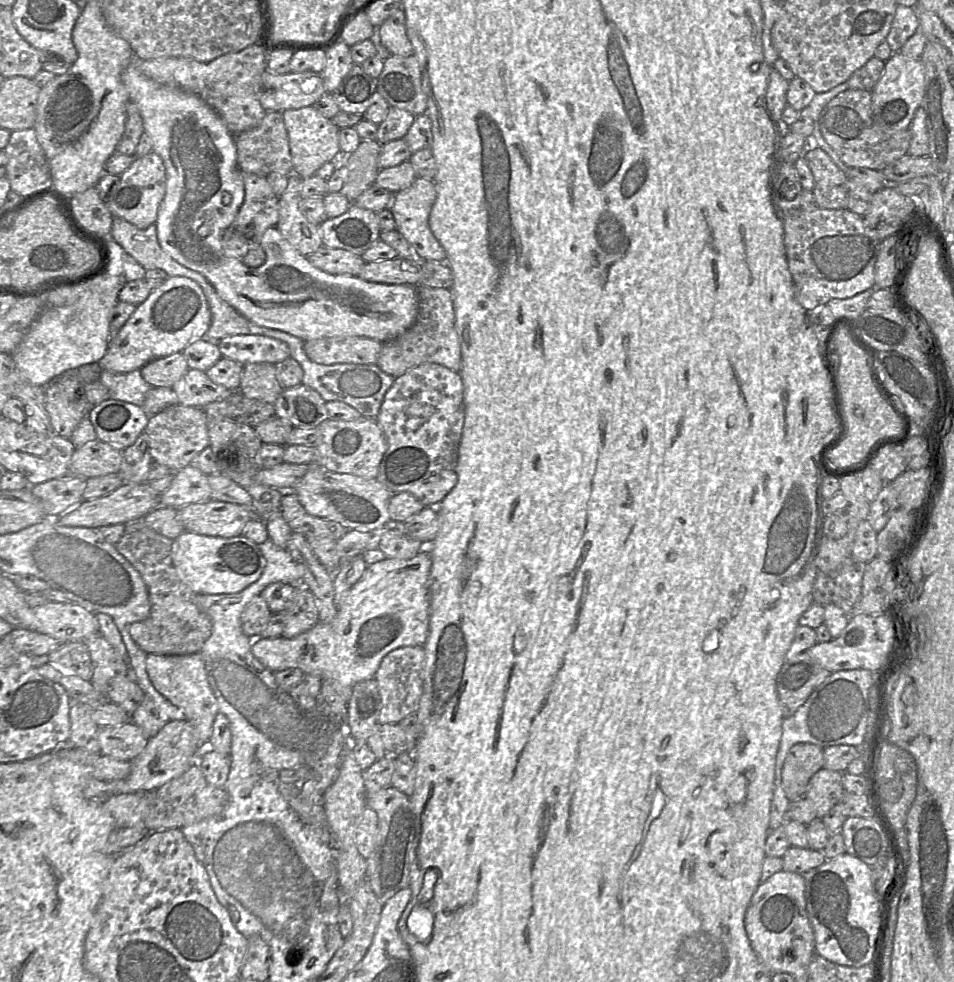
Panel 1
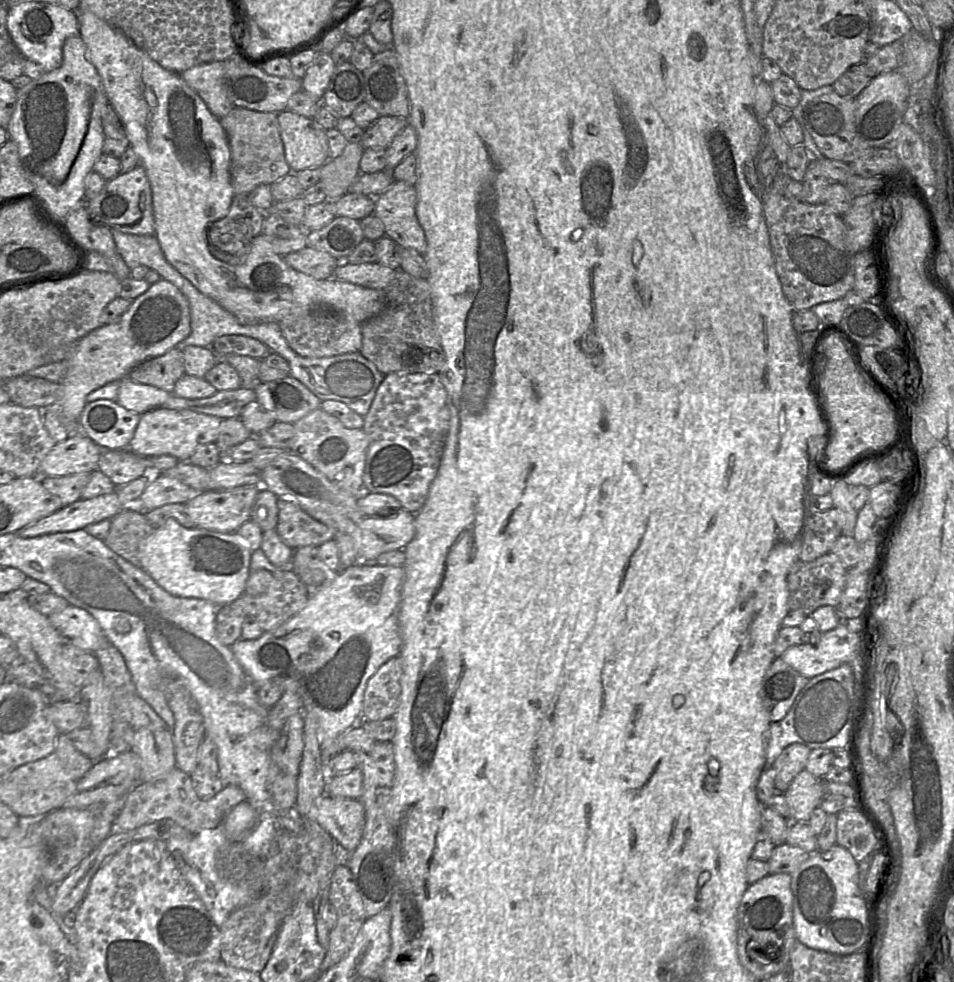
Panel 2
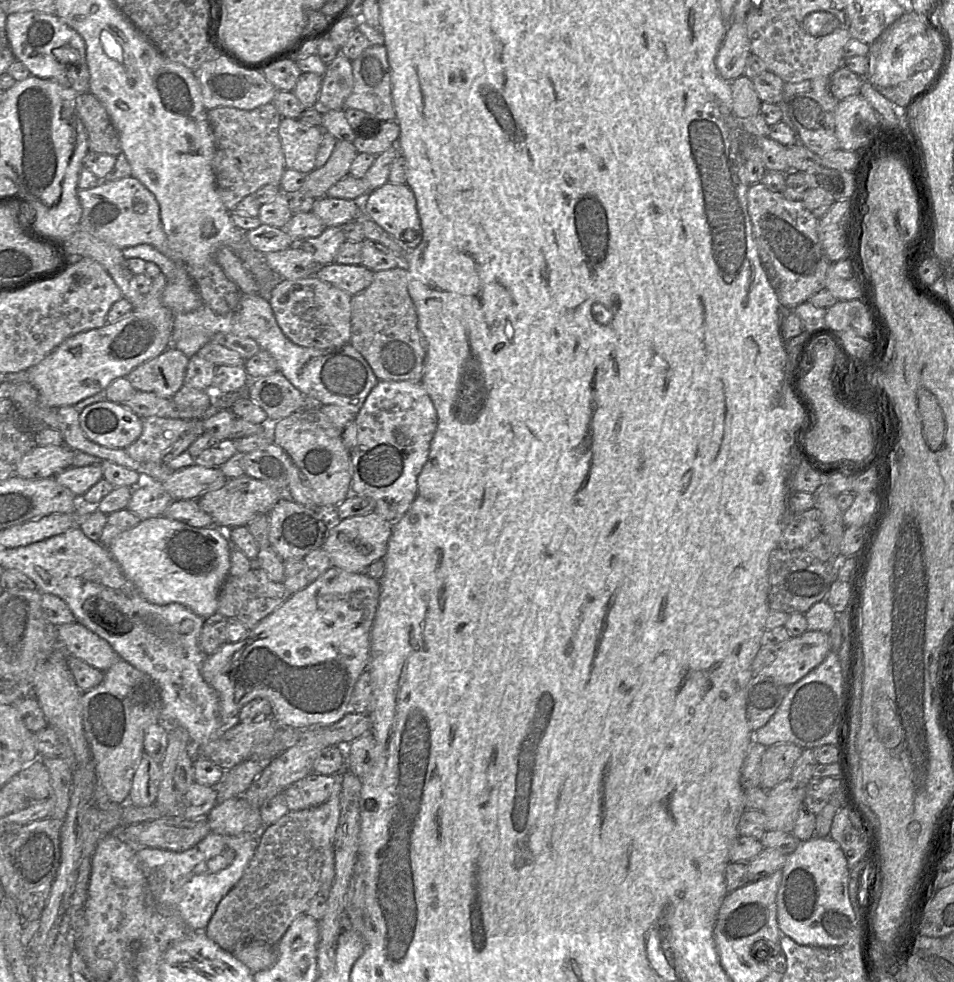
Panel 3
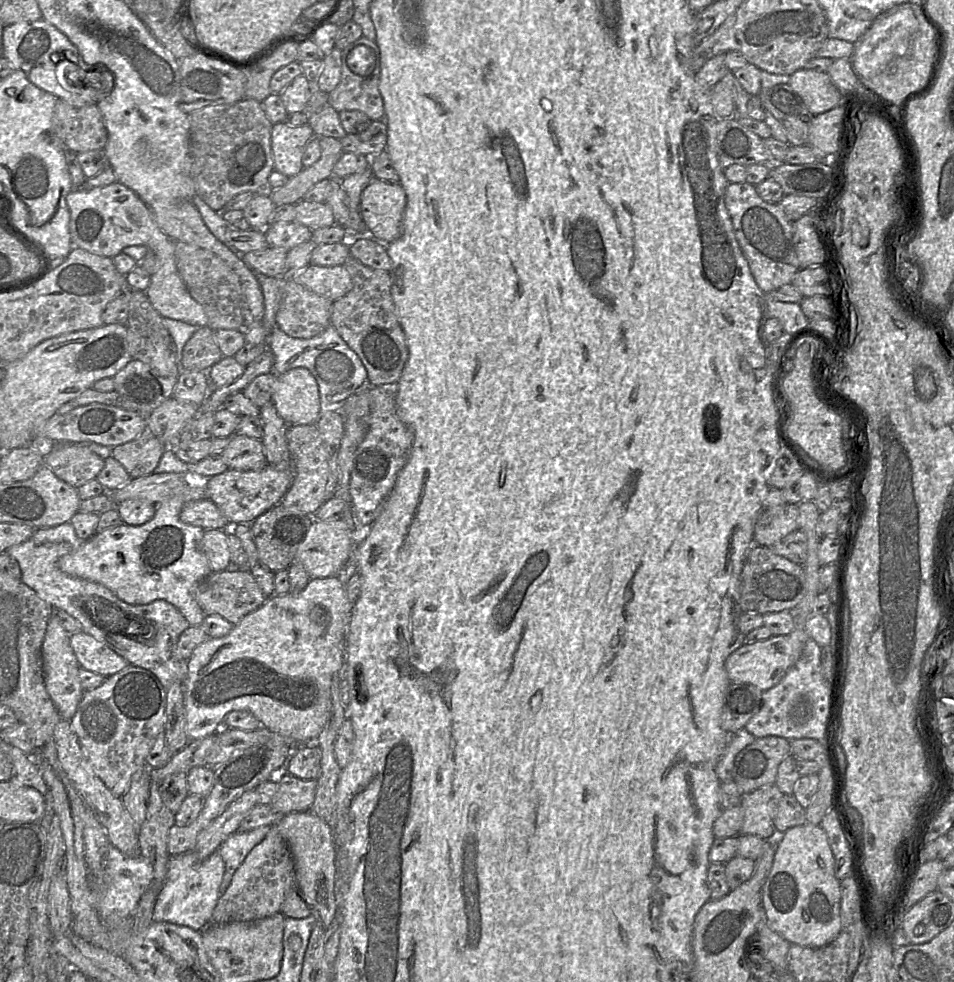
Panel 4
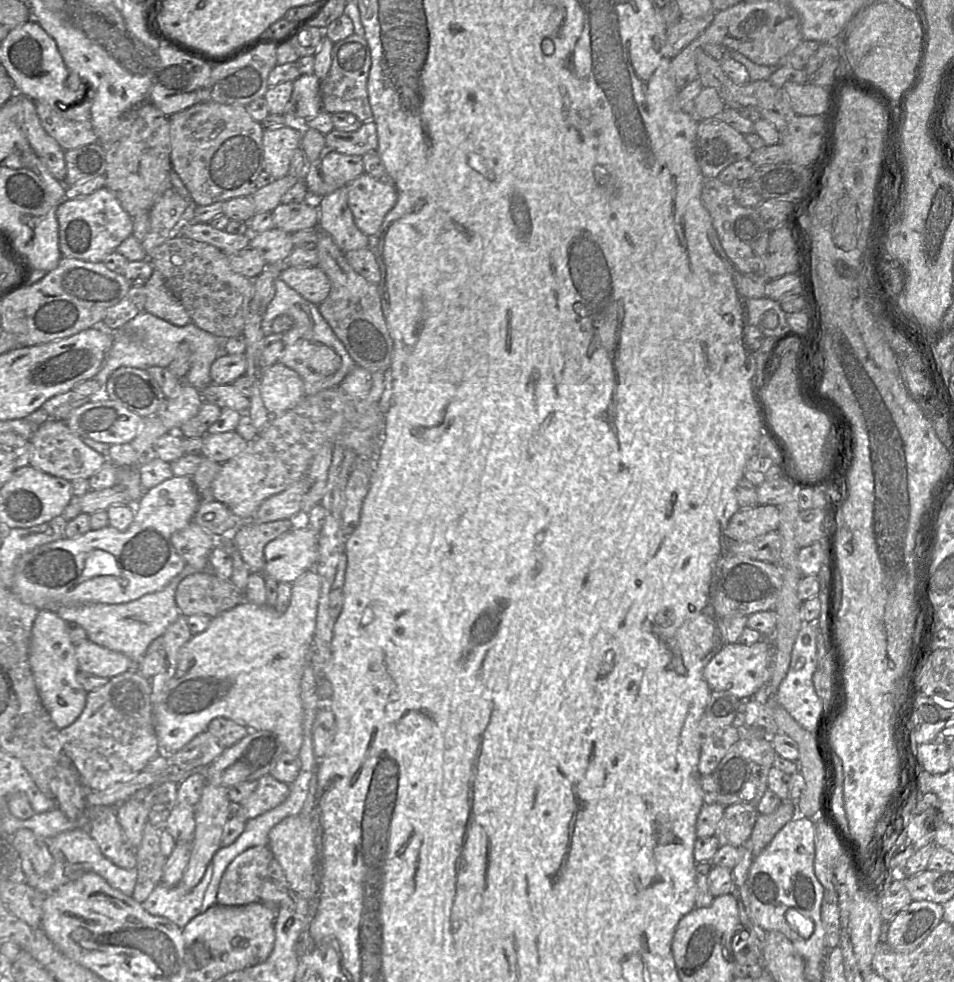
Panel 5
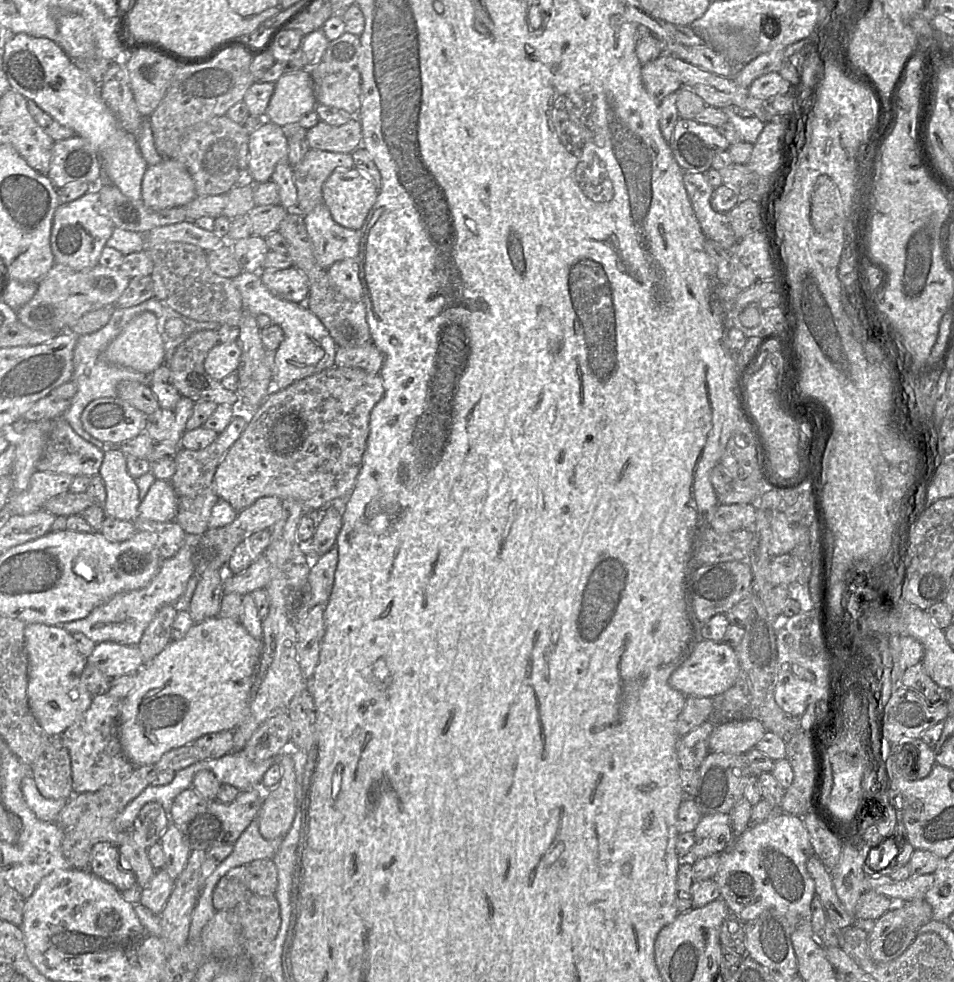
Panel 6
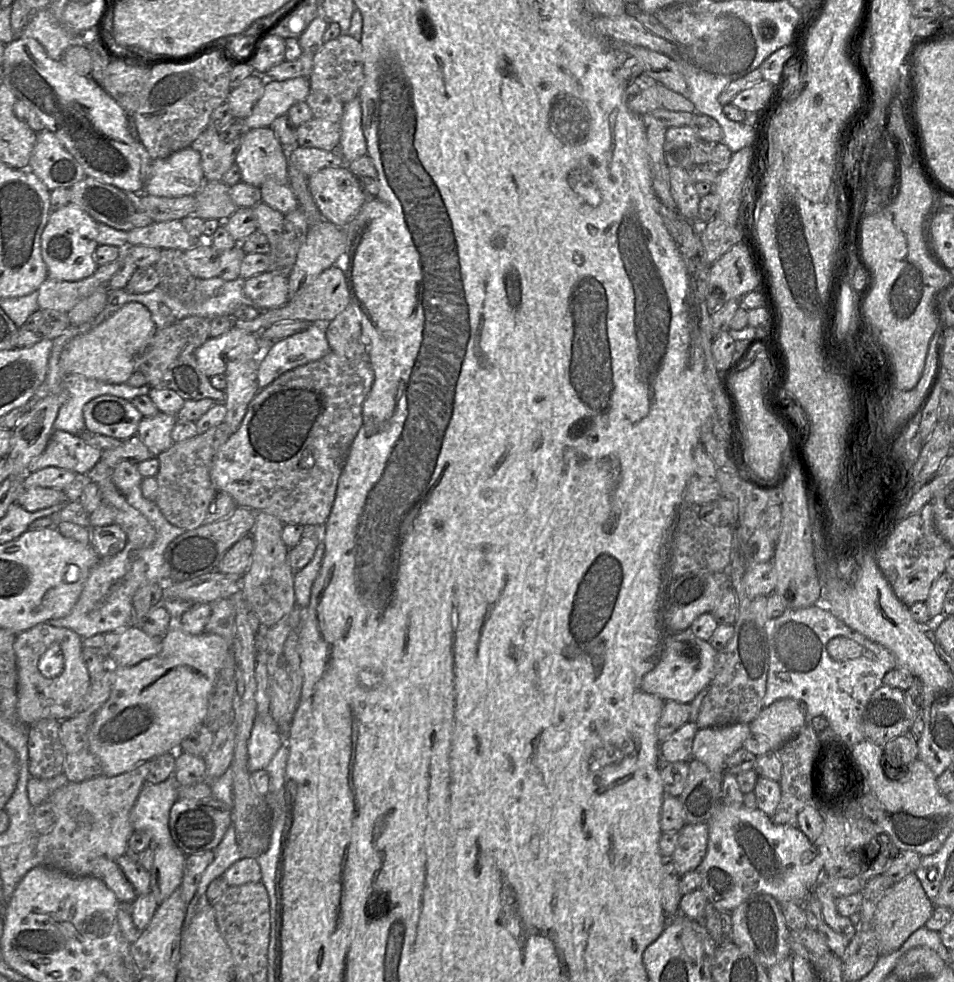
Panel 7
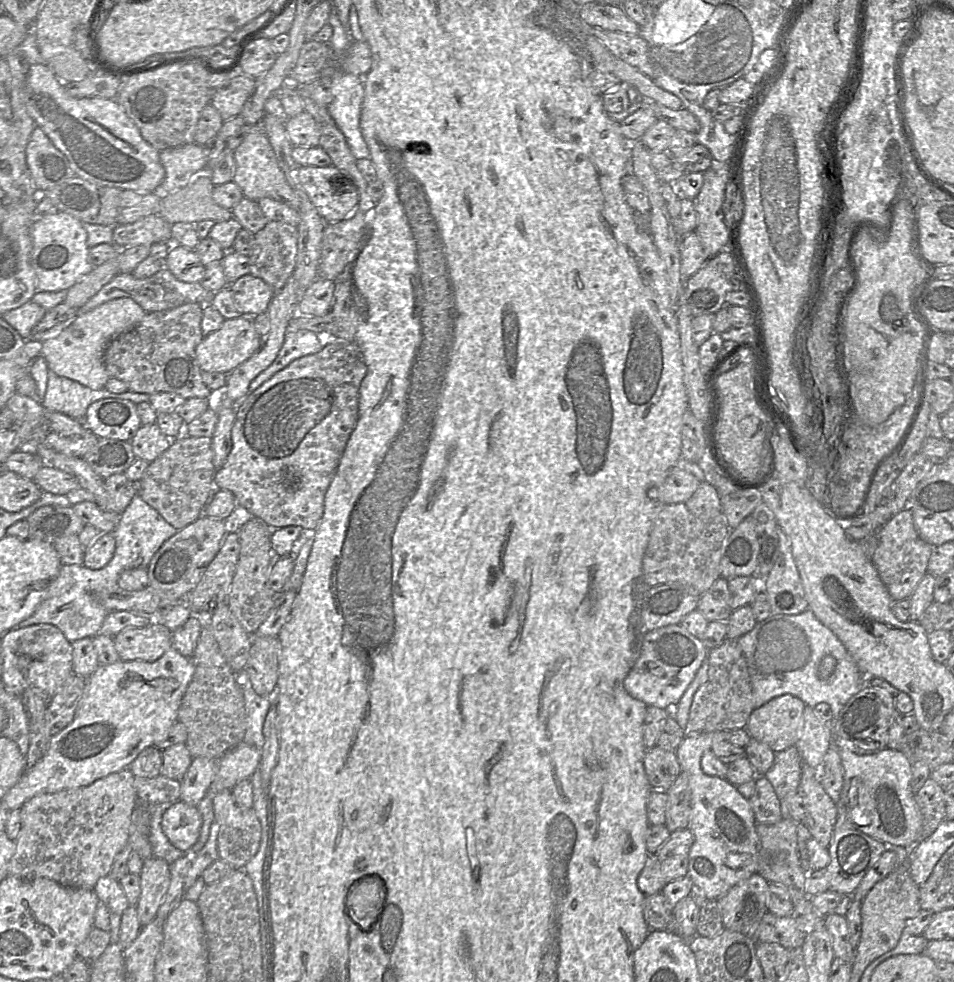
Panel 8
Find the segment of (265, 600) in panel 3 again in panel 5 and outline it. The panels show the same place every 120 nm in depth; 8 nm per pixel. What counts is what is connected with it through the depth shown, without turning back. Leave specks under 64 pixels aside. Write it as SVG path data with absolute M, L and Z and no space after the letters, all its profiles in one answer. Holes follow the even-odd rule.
M205 569L182 580L175 599L182 615L213 618L244 602L245 591L239 591L230 580L220 579L210 569Z

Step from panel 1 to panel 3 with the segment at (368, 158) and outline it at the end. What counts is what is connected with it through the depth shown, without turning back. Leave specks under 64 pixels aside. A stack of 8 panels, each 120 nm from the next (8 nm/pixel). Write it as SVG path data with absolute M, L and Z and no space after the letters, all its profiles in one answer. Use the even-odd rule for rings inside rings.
M337 141L327 162L306 175L298 193L314 199L326 197L326 193L331 186L349 175L351 163L357 155L358 151L352 142Z

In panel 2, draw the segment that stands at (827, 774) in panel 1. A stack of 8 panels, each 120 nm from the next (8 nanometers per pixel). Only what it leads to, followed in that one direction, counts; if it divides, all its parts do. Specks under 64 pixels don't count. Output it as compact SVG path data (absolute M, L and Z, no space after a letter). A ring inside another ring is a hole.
M806 771L800 772L783 793L791 822L808 821L813 810L819 807L824 793L824 778L818 778Z

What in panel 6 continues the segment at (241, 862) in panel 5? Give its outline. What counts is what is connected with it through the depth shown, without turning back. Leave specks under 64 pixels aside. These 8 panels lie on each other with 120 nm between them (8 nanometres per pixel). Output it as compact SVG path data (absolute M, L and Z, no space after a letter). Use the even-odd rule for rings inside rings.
M245 866L229 870L217 883L213 891L213 906L216 911L233 909L250 892L246 885Z

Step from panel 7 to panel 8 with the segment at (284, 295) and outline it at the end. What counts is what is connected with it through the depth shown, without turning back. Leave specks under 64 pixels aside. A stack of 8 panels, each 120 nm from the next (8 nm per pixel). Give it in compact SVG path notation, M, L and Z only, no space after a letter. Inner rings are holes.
M247 274L227 286L237 306L245 317L267 312L275 291L261 278Z

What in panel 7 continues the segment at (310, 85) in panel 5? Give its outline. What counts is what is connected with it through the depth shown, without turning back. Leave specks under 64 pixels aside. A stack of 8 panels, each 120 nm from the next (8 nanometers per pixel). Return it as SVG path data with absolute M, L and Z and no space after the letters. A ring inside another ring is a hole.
M297 77L282 81L266 81L263 96L255 104L250 115L243 119L245 126L248 129L270 127L276 118L288 114L291 106L297 102L306 101L310 92L310 81L306 77Z

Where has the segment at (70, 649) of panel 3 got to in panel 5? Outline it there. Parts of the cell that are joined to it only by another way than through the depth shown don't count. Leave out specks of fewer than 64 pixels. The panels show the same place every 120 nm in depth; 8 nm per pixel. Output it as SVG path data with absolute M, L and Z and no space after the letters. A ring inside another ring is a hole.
M89 639L75 645L80 670L99 677L112 678L129 669L134 663L125 654L100 646Z

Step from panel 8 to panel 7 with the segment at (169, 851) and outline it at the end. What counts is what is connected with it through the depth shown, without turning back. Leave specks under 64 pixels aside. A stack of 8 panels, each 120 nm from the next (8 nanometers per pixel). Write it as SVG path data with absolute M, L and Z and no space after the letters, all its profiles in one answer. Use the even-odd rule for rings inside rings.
M174 774L160 784L145 783L130 813L134 831L145 831L154 847L174 845L169 829L173 804L180 799L180 784Z

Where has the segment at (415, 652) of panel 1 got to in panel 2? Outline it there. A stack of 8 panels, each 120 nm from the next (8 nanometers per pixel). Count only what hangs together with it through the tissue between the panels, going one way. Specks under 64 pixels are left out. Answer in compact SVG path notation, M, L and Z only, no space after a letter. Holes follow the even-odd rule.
M399 657L385 662L369 679L364 693L362 715L366 720L391 718L400 703L402 663Z

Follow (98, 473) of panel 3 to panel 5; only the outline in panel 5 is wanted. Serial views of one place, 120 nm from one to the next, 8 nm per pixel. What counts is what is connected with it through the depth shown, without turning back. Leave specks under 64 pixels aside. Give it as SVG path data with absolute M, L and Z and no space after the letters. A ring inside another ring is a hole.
M49 418L38 426L31 440L30 466L54 477L70 482L78 479L89 479L96 473L107 458L88 447L63 420Z

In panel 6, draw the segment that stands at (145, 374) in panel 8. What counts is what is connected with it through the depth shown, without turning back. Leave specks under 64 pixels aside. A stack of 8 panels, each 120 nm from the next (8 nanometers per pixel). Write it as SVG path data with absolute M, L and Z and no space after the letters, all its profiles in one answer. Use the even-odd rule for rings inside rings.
M202 330L191 334L177 346L172 356L167 358L163 364L170 370L168 383L174 386L182 396L190 398L194 403L211 401L217 405L236 406L238 395L225 389L220 381L213 379L204 368L208 352L218 343L220 343L219 338L214 330Z

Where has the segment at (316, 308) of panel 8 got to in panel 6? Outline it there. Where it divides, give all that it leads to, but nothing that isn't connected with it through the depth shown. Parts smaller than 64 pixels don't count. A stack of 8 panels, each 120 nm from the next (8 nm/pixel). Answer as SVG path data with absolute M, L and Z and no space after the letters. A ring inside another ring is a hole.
M358 257L335 262L327 271L332 284L342 296L350 300L361 300L363 289L359 277Z

